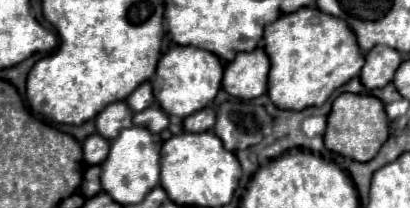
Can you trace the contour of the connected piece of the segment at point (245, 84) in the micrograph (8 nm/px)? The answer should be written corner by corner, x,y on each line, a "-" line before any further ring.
264,49
250,53
238,53
232,63
224,69
222,87
236,99
256,99
266,93
270,59

